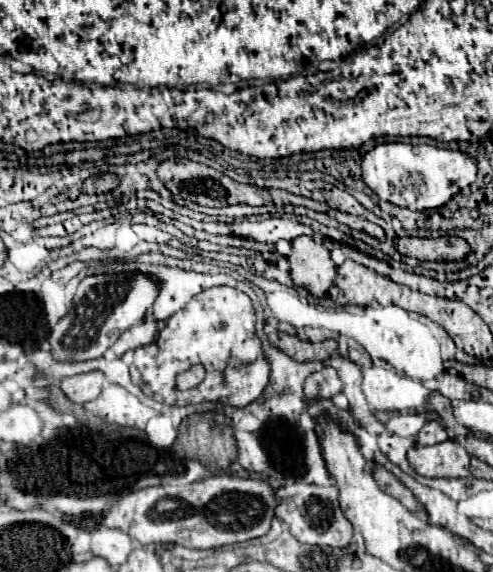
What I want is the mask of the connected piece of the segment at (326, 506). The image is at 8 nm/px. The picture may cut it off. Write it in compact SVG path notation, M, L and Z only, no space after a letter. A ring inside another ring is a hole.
M287 483L275 491L279 505L275 507L275 517L279 517L291 529L291 535L307 545L319 547L347 547L353 537L353 527L345 519L337 499L339 491L335 485L307 485L307 483Z

